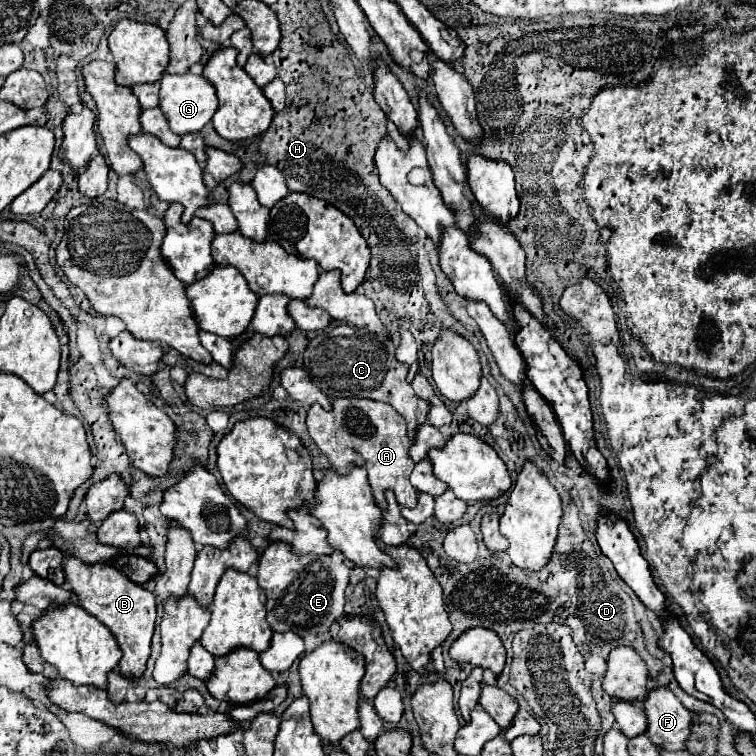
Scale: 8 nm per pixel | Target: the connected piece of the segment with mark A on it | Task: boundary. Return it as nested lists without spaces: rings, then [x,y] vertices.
[[[335,398],[331,410],[323,410],[319,404],[313,404],[307,412],[307,430],[321,452],[327,454],[331,466],[341,474],[353,466],[367,468],[373,498],[381,510],[385,506],[385,490],[393,490],[401,506],[415,506],[417,490],[409,482],[411,466],[415,466],[415,462],[407,454],[411,440],[403,418],[399,418],[391,406],[367,398]]]

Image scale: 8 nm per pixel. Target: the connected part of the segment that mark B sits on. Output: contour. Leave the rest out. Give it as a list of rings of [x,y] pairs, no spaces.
[[[67,558],[63,568],[65,580],[77,594],[77,604],[91,616],[95,616],[99,622],[103,622],[115,636],[123,652],[123,658],[119,660],[119,674],[131,680],[141,678],[151,652],[151,636],[157,616],[155,596],[143,586],[131,582],[123,572],[119,572],[111,564],[85,564],[77,558]]]

